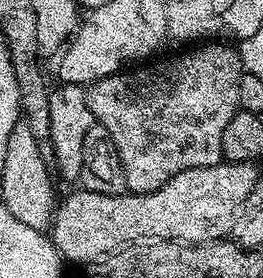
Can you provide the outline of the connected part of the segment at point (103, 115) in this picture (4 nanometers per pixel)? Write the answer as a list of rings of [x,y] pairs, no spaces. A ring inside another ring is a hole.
[[[202,42],[182,51],[186,50],[171,60],[155,59],[129,70],[113,72],[111,76],[95,80],[85,89],[90,112],[97,123],[106,127],[116,146],[130,192],[151,192],[184,170],[198,168],[201,164],[212,166],[223,163],[224,126],[228,126],[231,118],[240,111],[236,86],[244,70],[242,58],[239,49],[230,42]]]

